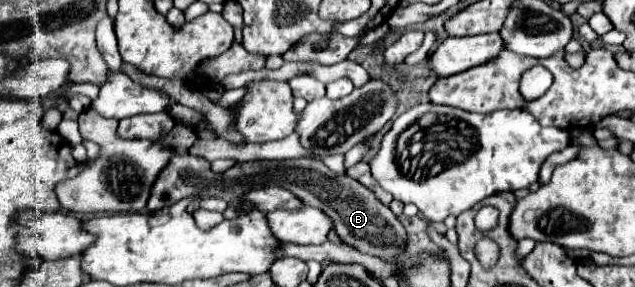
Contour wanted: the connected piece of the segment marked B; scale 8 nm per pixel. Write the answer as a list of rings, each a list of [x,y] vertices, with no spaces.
[[[176,155],[170,165],[160,173],[158,181],[152,187],[150,199],[146,209],[150,213],[170,207],[186,197],[196,197],[198,201],[206,197],[218,197],[226,203],[240,201],[246,193],[252,189],[262,189],[268,185],[278,185],[284,189],[290,189],[298,199],[302,199],[306,205],[322,209],[332,223],[338,235],[348,243],[354,245],[358,251],[384,257],[386,261],[396,261],[398,255],[404,251],[406,245],[406,231],[398,217],[390,211],[390,207],[382,205],[374,193],[370,195],[370,189],[360,185],[348,175],[332,173],[324,163],[314,159],[286,159],[286,161],[246,161],[238,163],[232,169],[224,173],[214,173],[210,169],[210,163],[202,157],[194,155]]]

